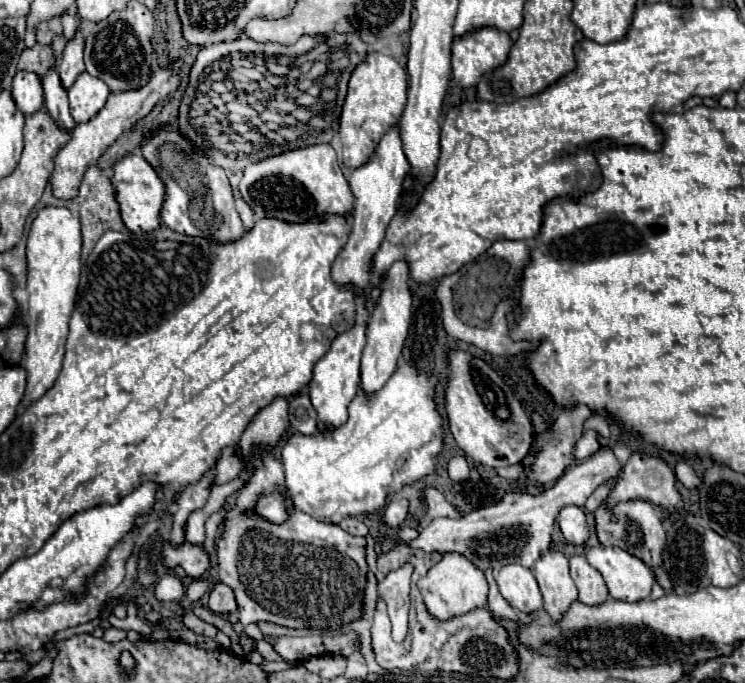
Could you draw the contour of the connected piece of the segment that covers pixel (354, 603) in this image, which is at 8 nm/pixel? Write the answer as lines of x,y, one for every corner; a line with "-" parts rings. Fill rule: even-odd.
268,450
258,452
250,462
254,466
254,474
238,492
234,506
226,514
222,536
216,542
218,574
222,574
220,582
228,584
234,590
242,626
250,622
272,622
286,628
336,630
344,624
360,620
364,614
364,590
368,578
366,538
350,536
338,524
326,524
296,510
284,482
282,464
-
272,492
280,492
284,496
288,518
282,524
274,524
254,512
258,498

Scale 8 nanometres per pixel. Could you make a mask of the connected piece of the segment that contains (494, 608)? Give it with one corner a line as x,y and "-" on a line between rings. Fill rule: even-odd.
492,570
486,572
486,578
488,578
488,586
490,586
490,592
488,592
488,608
490,608
490,612
496,618
504,618
504,620
514,620
516,622
518,614
514,612
514,608
498,592
498,586
496,586
496,580
492,576

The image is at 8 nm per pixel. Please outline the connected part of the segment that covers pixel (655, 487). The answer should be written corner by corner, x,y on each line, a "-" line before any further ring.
634,454
634,456
630,456
628,464
624,466
620,482
610,490
610,494
604,498
602,504
604,504
608,510
612,510
618,502
626,502
626,500
636,500
636,498
640,498
640,500
646,500
646,502
650,502
650,504
662,506
670,516
674,516
674,514
688,514
688,512
684,510
684,502
682,502
682,498
680,498
680,494
678,494
674,482
676,482
674,472
672,472
662,460
650,458
650,456
642,456
642,454

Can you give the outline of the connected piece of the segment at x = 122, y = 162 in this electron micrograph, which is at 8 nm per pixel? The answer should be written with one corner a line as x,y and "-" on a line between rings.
130,152
114,164
112,186
116,190
116,202
118,202
120,218
130,232
136,232
136,234
138,232
152,232
154,228
160,226
158,212
162,208
162,196
164,196
162,180
158,178
154,168
140,154

